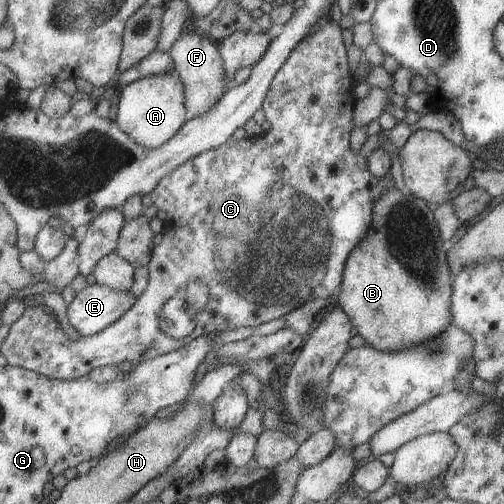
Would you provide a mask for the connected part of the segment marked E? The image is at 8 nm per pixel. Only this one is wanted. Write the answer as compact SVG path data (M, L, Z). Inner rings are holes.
M94 283L75 293L72 301L66 306L66 317L80 336L91 336L123 316L134 302L135 296L129 290L111 290L107 286Z

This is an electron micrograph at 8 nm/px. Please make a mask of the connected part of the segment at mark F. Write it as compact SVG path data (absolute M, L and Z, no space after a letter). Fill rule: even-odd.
M183 30L169 47L168 53L173 61L173 68L177 70L182 82L187 117L199 118L201 114L207 114L211 106L215 106L215 102L230 87L223 74L223 60L217 43L199 31L186 32Z

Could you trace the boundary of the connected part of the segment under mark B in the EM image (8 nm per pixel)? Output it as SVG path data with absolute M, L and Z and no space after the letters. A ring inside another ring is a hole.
M394 186L387 188L381 198L372 202L371 226L365 238L349 252L345 260L336 298L338 306L369 346L381 352L407 350L415 344L439 338L439 334L447 330L447 326L452 323L449 306L453 278L445 258L447 248L448 244L439 236L431 207L423 199L409 196L408 191L401 192Z

